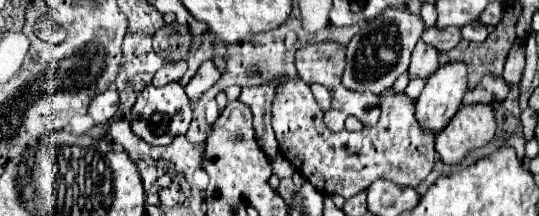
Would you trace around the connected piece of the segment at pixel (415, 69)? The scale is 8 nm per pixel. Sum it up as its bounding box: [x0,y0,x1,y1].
[410,42,440,78]

